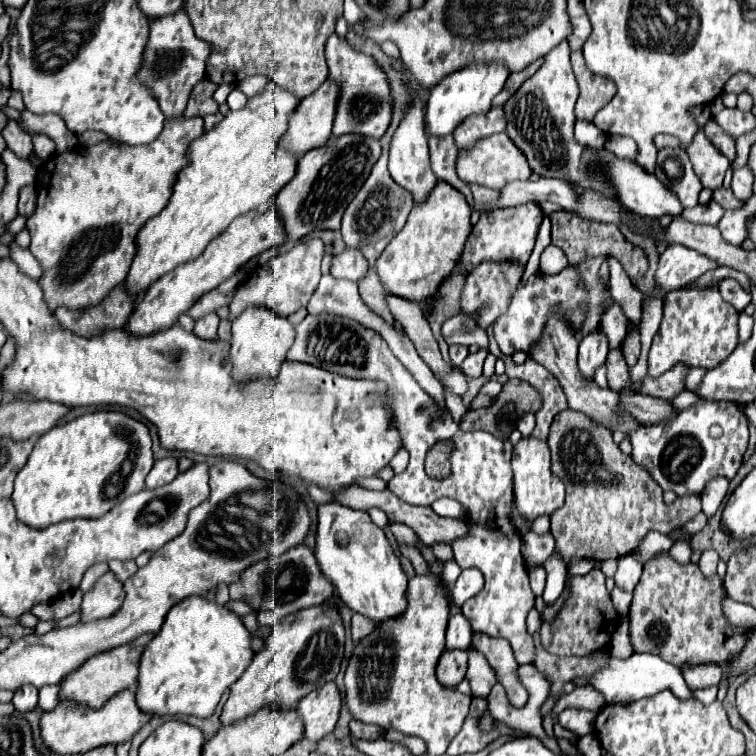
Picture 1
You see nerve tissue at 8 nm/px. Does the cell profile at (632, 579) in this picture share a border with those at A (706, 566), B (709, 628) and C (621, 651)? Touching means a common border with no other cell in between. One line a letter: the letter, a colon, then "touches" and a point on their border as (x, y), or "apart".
A: apart
B: touches (639, 578)
C: apart

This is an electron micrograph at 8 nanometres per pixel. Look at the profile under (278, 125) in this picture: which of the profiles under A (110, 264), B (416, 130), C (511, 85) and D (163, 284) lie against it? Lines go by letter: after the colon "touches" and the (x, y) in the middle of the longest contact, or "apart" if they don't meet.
A: touches (163, 208)
B: apart
C: apart
D: touches (205, 247)

